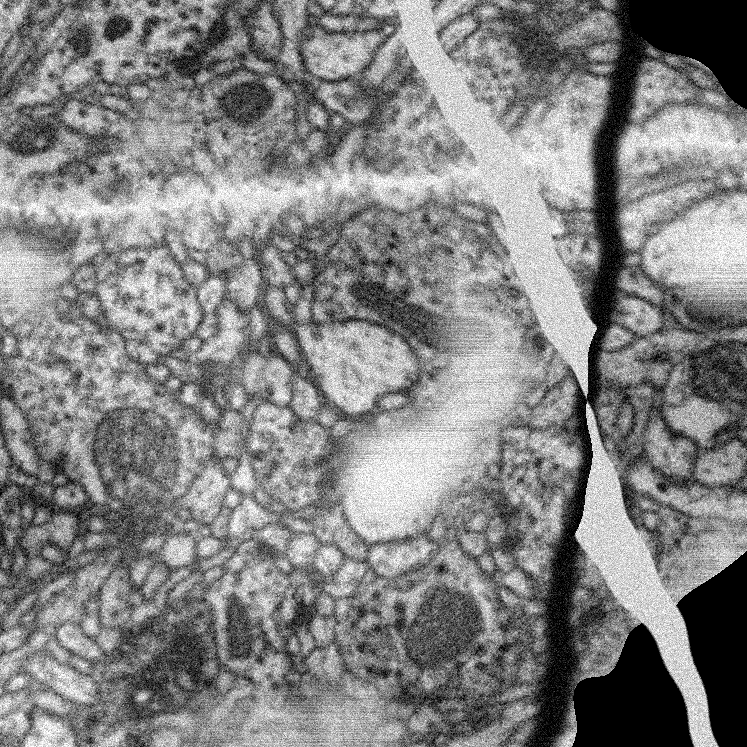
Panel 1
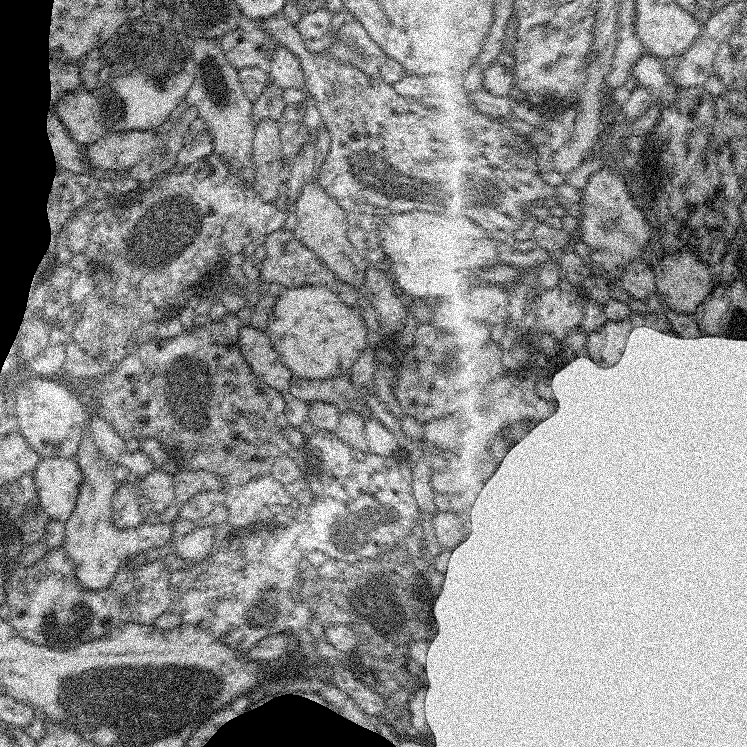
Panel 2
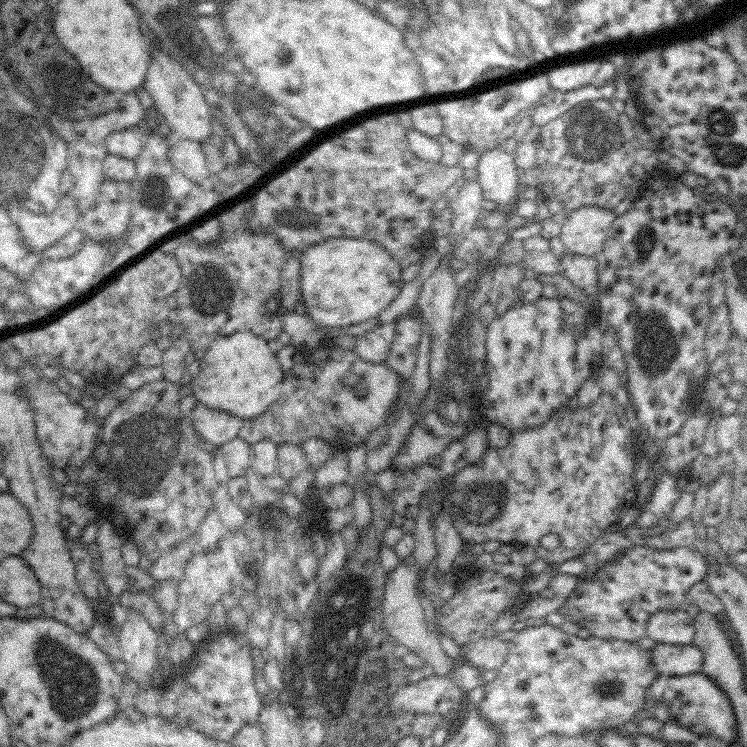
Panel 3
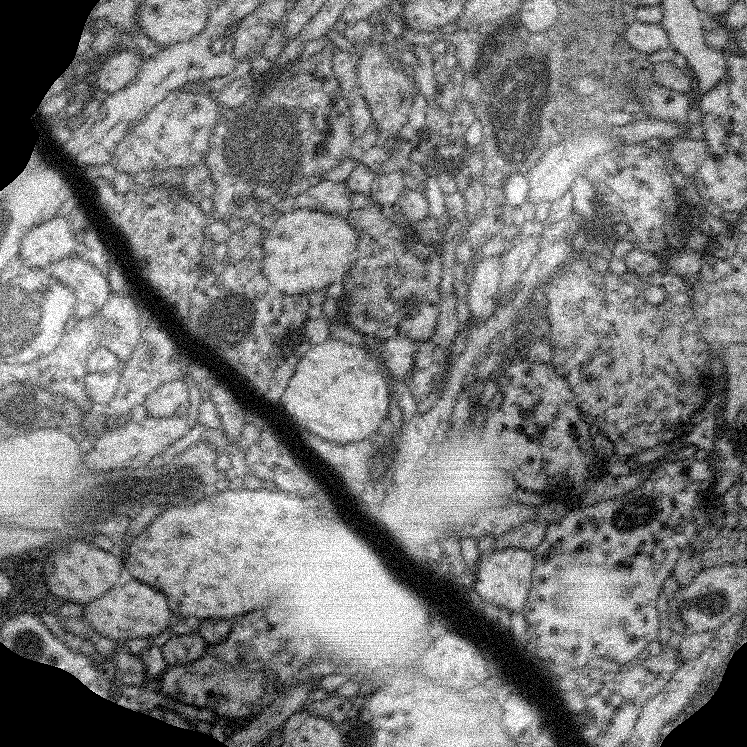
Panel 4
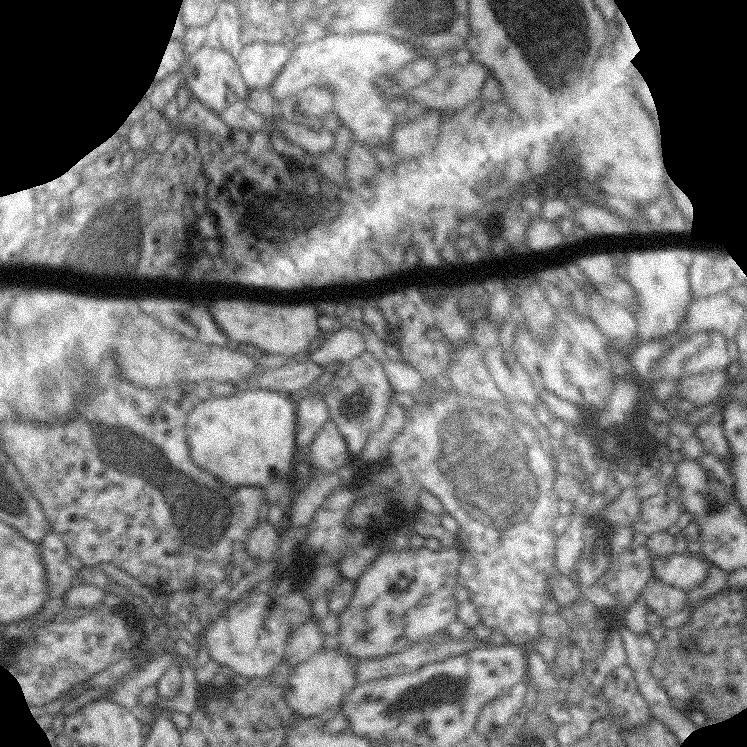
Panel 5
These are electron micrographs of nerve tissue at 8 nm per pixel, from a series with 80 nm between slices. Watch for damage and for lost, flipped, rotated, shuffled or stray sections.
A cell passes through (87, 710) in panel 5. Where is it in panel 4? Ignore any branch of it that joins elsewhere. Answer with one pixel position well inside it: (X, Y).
(449, 657)

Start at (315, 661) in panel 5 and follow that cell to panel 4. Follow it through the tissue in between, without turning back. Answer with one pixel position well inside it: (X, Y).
(505, 576)

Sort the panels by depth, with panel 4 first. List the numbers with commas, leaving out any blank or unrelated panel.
4, 3, 1, 2, 5

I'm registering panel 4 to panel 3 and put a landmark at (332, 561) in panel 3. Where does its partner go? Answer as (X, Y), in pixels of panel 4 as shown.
(481, 155)

